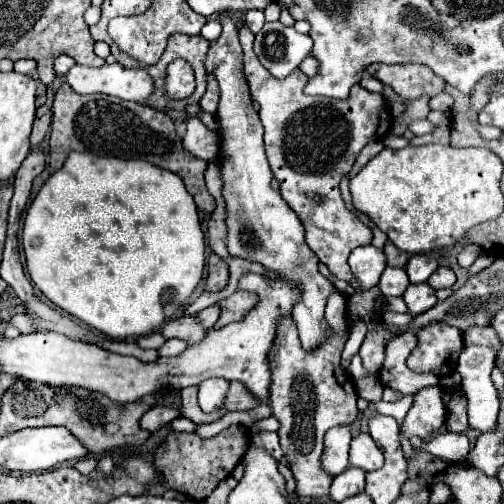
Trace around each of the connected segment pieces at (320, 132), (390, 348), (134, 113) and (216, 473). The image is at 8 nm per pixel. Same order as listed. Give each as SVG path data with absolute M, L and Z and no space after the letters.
M248 26L240 28L240 44L244 48L244 76L248 80L250 86L250 94L252 100L256 100L260 104L260 120L264 126L264 144L266 144L266 156L270 162L270 168L274 172L274 178L280 184L280 194L282 198L288 202L288 206L298 214L298 218L304 224L306 230L306 244L310 246L310 250L318 256L318 260L322 264L326 264L330 268L330 272L346 282L354 284L354 278L350 278L350 266L348 266L348 256L354 248L358 246L366 246L372 242L372 230L360 222L360 218L346 208L342 194L340 194L340 180L344 174L348 174L360 154L360 150L372 142L372 140L382 140L386 138L390 126L392 126L392 118L386 106L386 100L382 98L382 94L374 94L368 92L366 88L362 88L360 84L354 84L350 90L350 96L346 100L338 100L338 98L324 98L324 96L306 96L302 92L308 76L302 74L300 70L294 70L290 76L278 80L274 78L256 58L254 50L252 50L252 42L254 42L254 34L250 32Z
M406 332L390 340L386 346L386 360L380 370L380 382L384 386L394 388L402 394L416 394L420 388L440 382L440 378L432 372L414 372L408 368L406 360L416 346L418 338L414 332Z
M62 84L54 96L52 106L52 130L50 130L50 166L52 170L62 168L68 152L86 152L94 156L116 156L126 160L144 160L158 168L166 168L184 180L186 190L194 196L200 212L214 212L216 200L208 194L204 186L206 162L190 154L182 138L174 130L174 122L168 114L144 108L136 102L126 102L118 96L108 94L76 94L68 84Z
M230 426L208 440L200 438L194 432L170 432L162 442L162 446L158 448L154 464L162 472L164 482L172 490L182 492L198 502L210 496L210 492L232 474L248 444L250 444L250 432L246 426Z

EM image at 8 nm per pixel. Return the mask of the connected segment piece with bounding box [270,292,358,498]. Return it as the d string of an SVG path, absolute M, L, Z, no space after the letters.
M332 294L325 308L326 322L334 330L334 336L326 344L308 354L300 350L300 340L292 318L284 318L278 324L278 336L270 350L272 368L272 390L270 406L272 414L280 420L280 446L290 462L290 470L296 480L296 494L304 498L328 498L332 476L322 470L322 440L324 432L340 422L352 422L358 416L356 408L356 388L354 380L346 378L340 370L340 352L348 340L348 318L346 318L346 298L342 294Z

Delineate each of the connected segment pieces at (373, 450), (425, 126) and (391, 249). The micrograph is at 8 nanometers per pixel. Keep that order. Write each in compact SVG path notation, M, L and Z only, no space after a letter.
M358 434L350 444L350 466L358 466L366 472L378 470L384 464L380 448L374 444L370 434Z
M420 118L420 120L412 120L410 124L408 124L408 130L412 130L416 136L420 136L420 134L426 134L426 132L430 132L434 126L426 120L426 118Z
M386 242L386 246L384 246L384 254L386 254L386 262L388 262L388 266L398 266L398 268L406 266L406 262L408 262L408 258L410 258L410 254L398 250L392 242Z

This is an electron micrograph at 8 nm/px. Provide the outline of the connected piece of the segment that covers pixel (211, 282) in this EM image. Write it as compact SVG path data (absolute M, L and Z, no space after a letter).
M210 254L204 290L206 292L220 292L226 284L228 284L228 264L222 258L218 258L216 254Z

